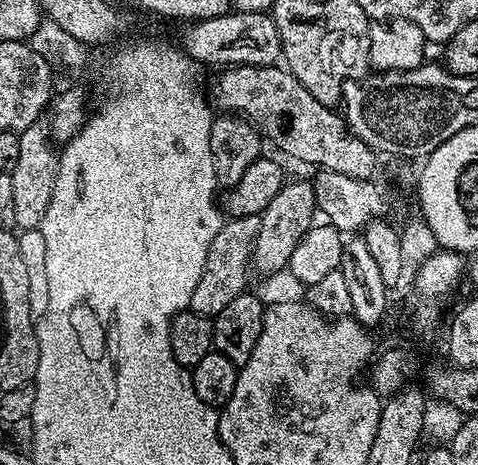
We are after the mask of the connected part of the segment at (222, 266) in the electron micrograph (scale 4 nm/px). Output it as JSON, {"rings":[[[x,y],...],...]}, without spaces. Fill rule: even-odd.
{"rings":[[[235,216],[227,219],[222,225],[220,234],[212,238],[212,246],[208,246],[208,258],[204,262],[204,274],[200,274],[200,282],[196,290],[192,290],[189,311],[198,316],[216,317],[224,306],[230,305],[232,298],[247,291],[252,273],[254,259],[254,243],[260,234],[260,216]]]}

